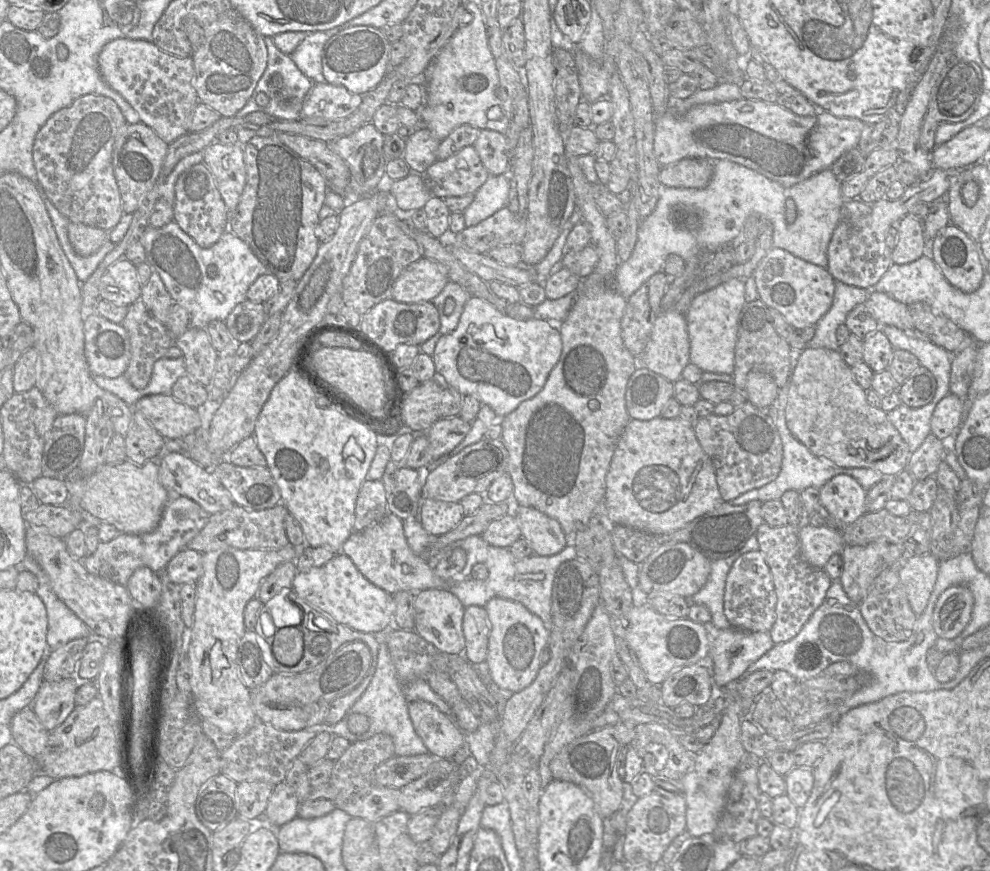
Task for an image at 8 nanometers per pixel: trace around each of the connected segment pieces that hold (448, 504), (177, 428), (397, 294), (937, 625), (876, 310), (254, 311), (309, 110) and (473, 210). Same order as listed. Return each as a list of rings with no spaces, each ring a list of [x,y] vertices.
[[[420,498],[418,520],[430,535],[441,536],[448,533],[464,516],[460,502]]]
[[[170,393],[144,396],[137,401],[133,409],[140,411],[164,438],[172,440],[182,440],[202,426],[197,410],[176,400]]]
[[[421,257],[408,265],[397,278],[391,298],[405,304],[431,302],[448,281],[446,270],[442,265]]]
[[[952,586],[938,598],[933,612],[933,627],[939,638],[955,639],[966,628],[974,607],[968,587]]]
[[[871,291],[864,304],[880,326],[895,326],[903,331],[914,330],[908,305],[889,295]]]
[[[246,299],[235,306],[224,322],[234,339],[239,342],[251,342],[266,319],[264,303]]]
[[[315,82],[302,105],[301,117],[335,120],[353,113],[362,103],[362,95],[351,93],[342,85]]]
[[[490,175],[474,193],[474,200],[462,212],[466,227],[477,225],[507,206],[510,190],[509,175]]]

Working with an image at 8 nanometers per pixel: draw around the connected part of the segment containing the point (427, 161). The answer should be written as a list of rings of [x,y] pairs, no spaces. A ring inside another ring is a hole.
[[[419,126],[406,138],[403,159],[410,171],[423,174],[425,170],[437,161],[436,151],[441,141],[434,137],[424,126]]]

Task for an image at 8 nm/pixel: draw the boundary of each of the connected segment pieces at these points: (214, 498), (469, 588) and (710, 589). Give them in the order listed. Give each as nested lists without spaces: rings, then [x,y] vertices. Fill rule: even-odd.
[[[182,451],[164,453],[161,456],[159,481],[166,490],[173,489],[180,496],[192,499],[210,515],[230,509],[235,504],[229,491],[211,472],[211,469],[203,468]]]
[[[472,535],[463,540],[454,543],[453,547],[459,547],[465,550],[467,560],[465,567],[459,577],[449,582],[448,589],[454,594],[462,605],[484,607],[492,598],[499,597],[516,601],[524,605],[531,613],[538,616],[545,625],[551,625],[551,602],[552,587],[555,574],[559,566],[569,560],[574,560],[576,556],[576,547],[569,543],[561,552],[552,556],[538,556],[536,554],[524,559],[515,558],[509,548],[500,548],[488,544],[481,536]],[[475,564],[485,564],[488,569],[488,577],[485,580],[475,580],[471,578],[471,571]],[[527,573],[542,573],[544,579],[533,581],[522,579],[516,581],[516,575]]]
[[[752,535],[744,546],[730,557],[711,561],[710,574],[706,583],[689,599],[690,604],[702,605],[709,610],[713,629],[732,627],[724,615],[724,591],[728,572],[741,555],[758,550],[757,538]]]

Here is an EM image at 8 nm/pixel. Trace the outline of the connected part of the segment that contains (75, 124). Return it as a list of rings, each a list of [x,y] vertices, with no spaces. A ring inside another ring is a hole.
[[[86,94],[55,112],[39,130],[33,145],[38,182],[55,208],[69,222],[111,231],[124,214],[113,171],[112,151],[118,132],[127,124],[109,97]]]

